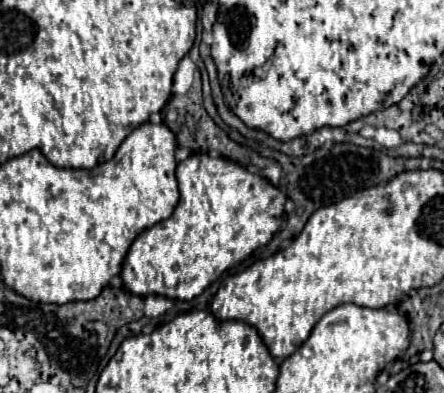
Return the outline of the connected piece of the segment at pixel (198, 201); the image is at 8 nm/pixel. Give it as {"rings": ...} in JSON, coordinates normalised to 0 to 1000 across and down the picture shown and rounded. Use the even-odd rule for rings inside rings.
{"rings":[[[439,389],[399,420],[394,450],[408,501],[390,547],[376,562],[322,588],[291,628],[291,644],[277,664],[273,710],[291,746],[313,756],[367,751],[381,761],[430,766],[435,756],[453,751],[484,710],[493,710],[498,695],[556,659],[570,634],[601,623],[637,562],[642,491],[592,455],[583,440],[561,440],[538,415],[516,415],[502,399],[471,399],[466,389]]]}

